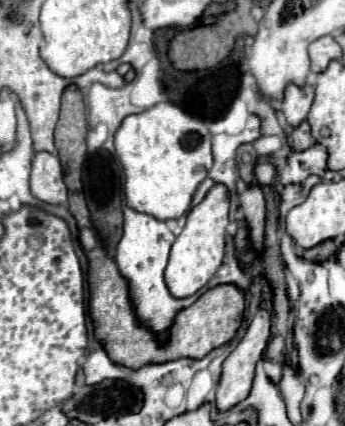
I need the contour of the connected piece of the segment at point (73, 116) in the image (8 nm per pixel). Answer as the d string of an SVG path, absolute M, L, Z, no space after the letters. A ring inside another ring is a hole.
M70 84L66 90L64 90L64 96L62 96L62 108L60 108L60 120L58 120L58 126L56 126L56 150L58 150L58 156L60 156L60 162L64 164L66 172L64 172L64 182L68 186L68 192L70 192L70 198L68 198L68 206L70 206L70 212L72 216L76 218L78 226L90 226L90 214L88 214L88 208L86 208L86 202L84 202L84 194L82 194L82 182L80 182L80 166L86 158L86 134L88 134L88 124L86 124L86 106L84 106L84 98L82 98L82 92Z

